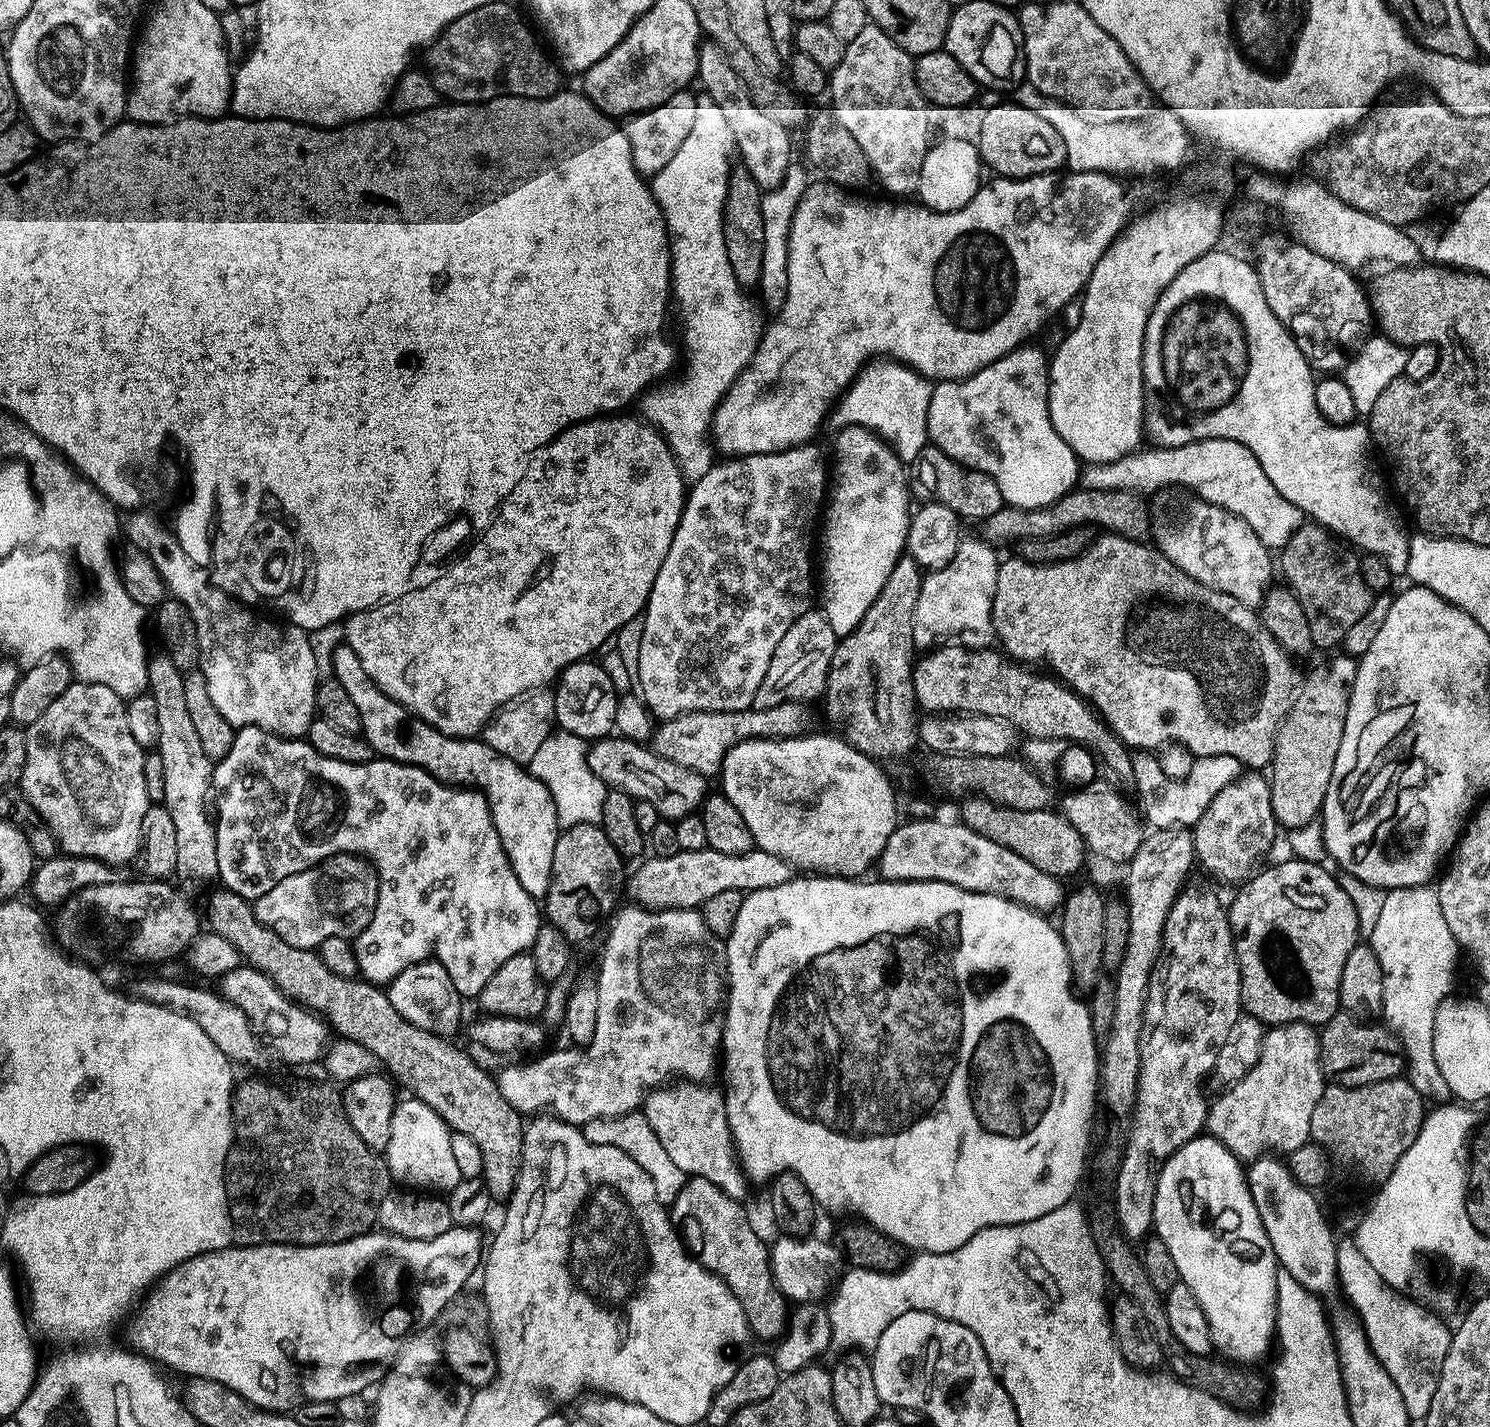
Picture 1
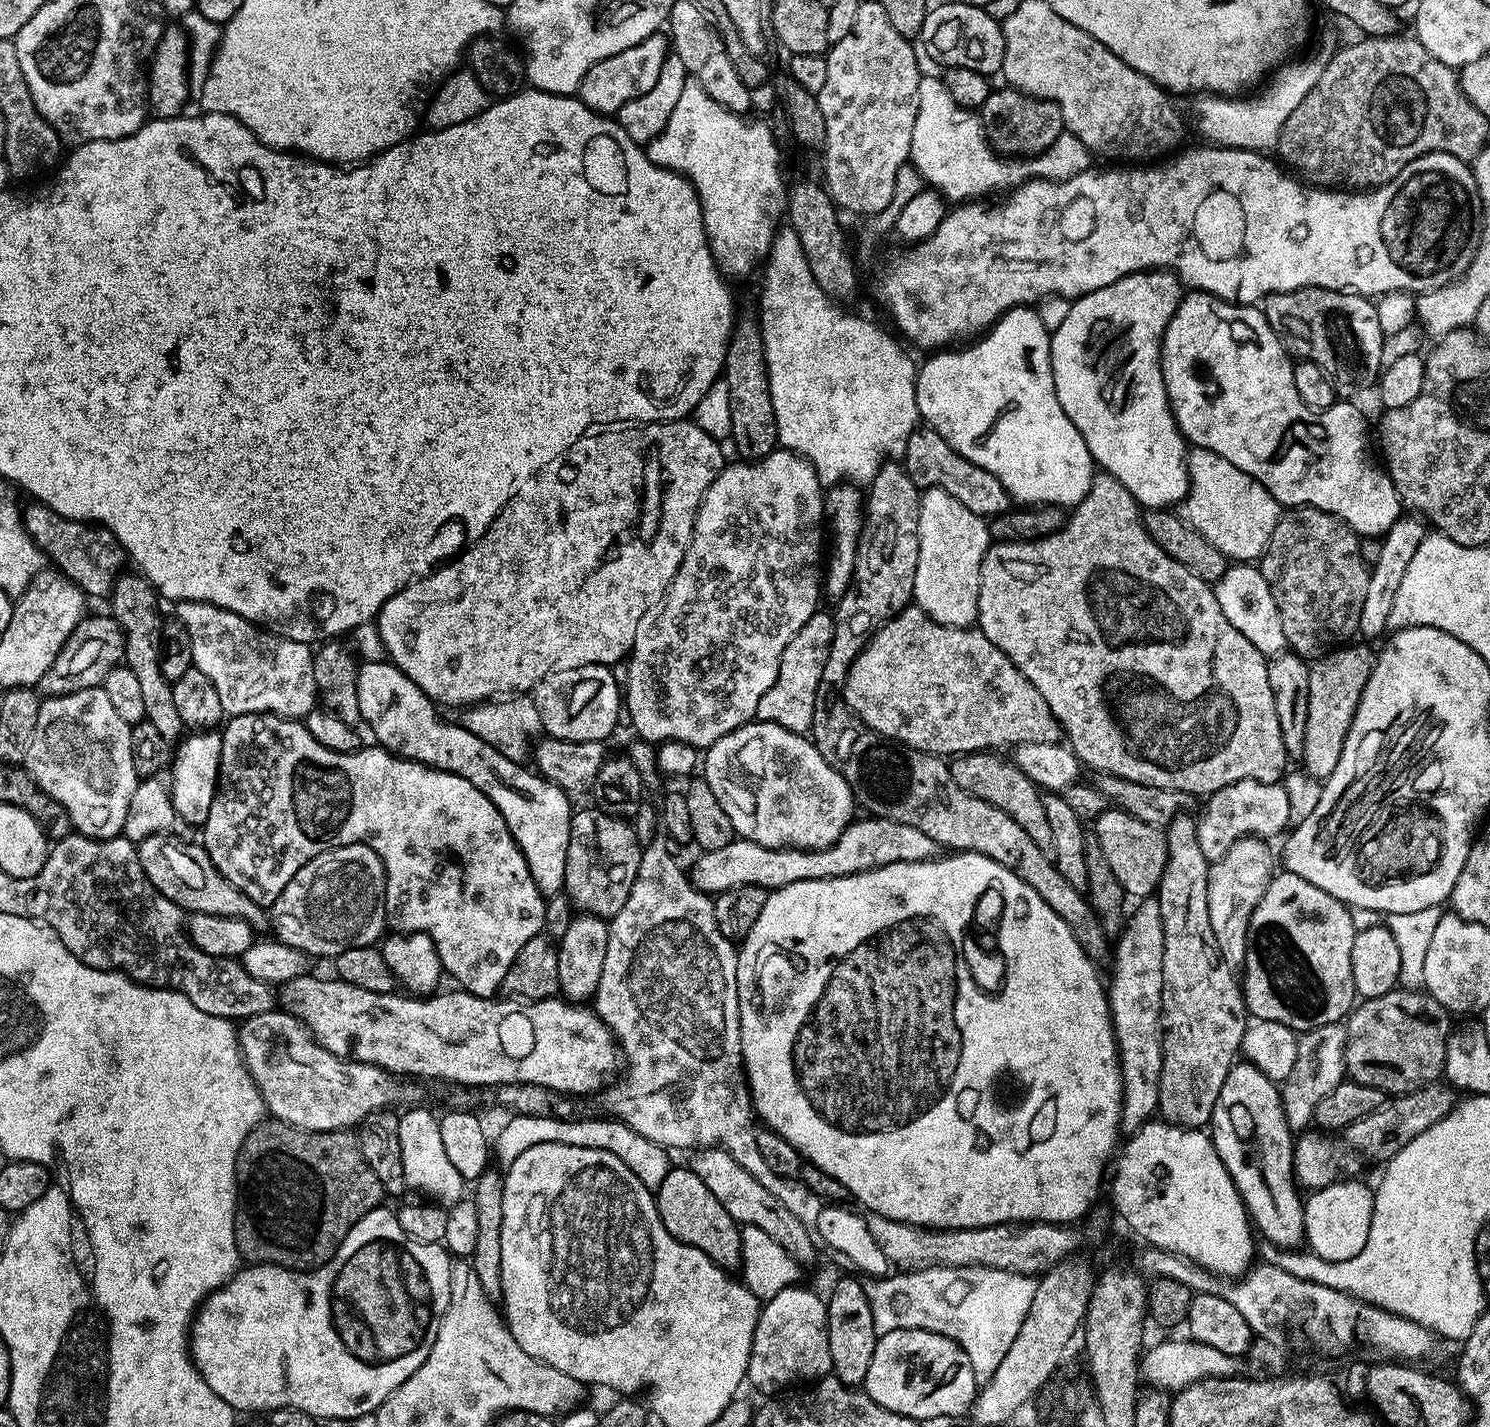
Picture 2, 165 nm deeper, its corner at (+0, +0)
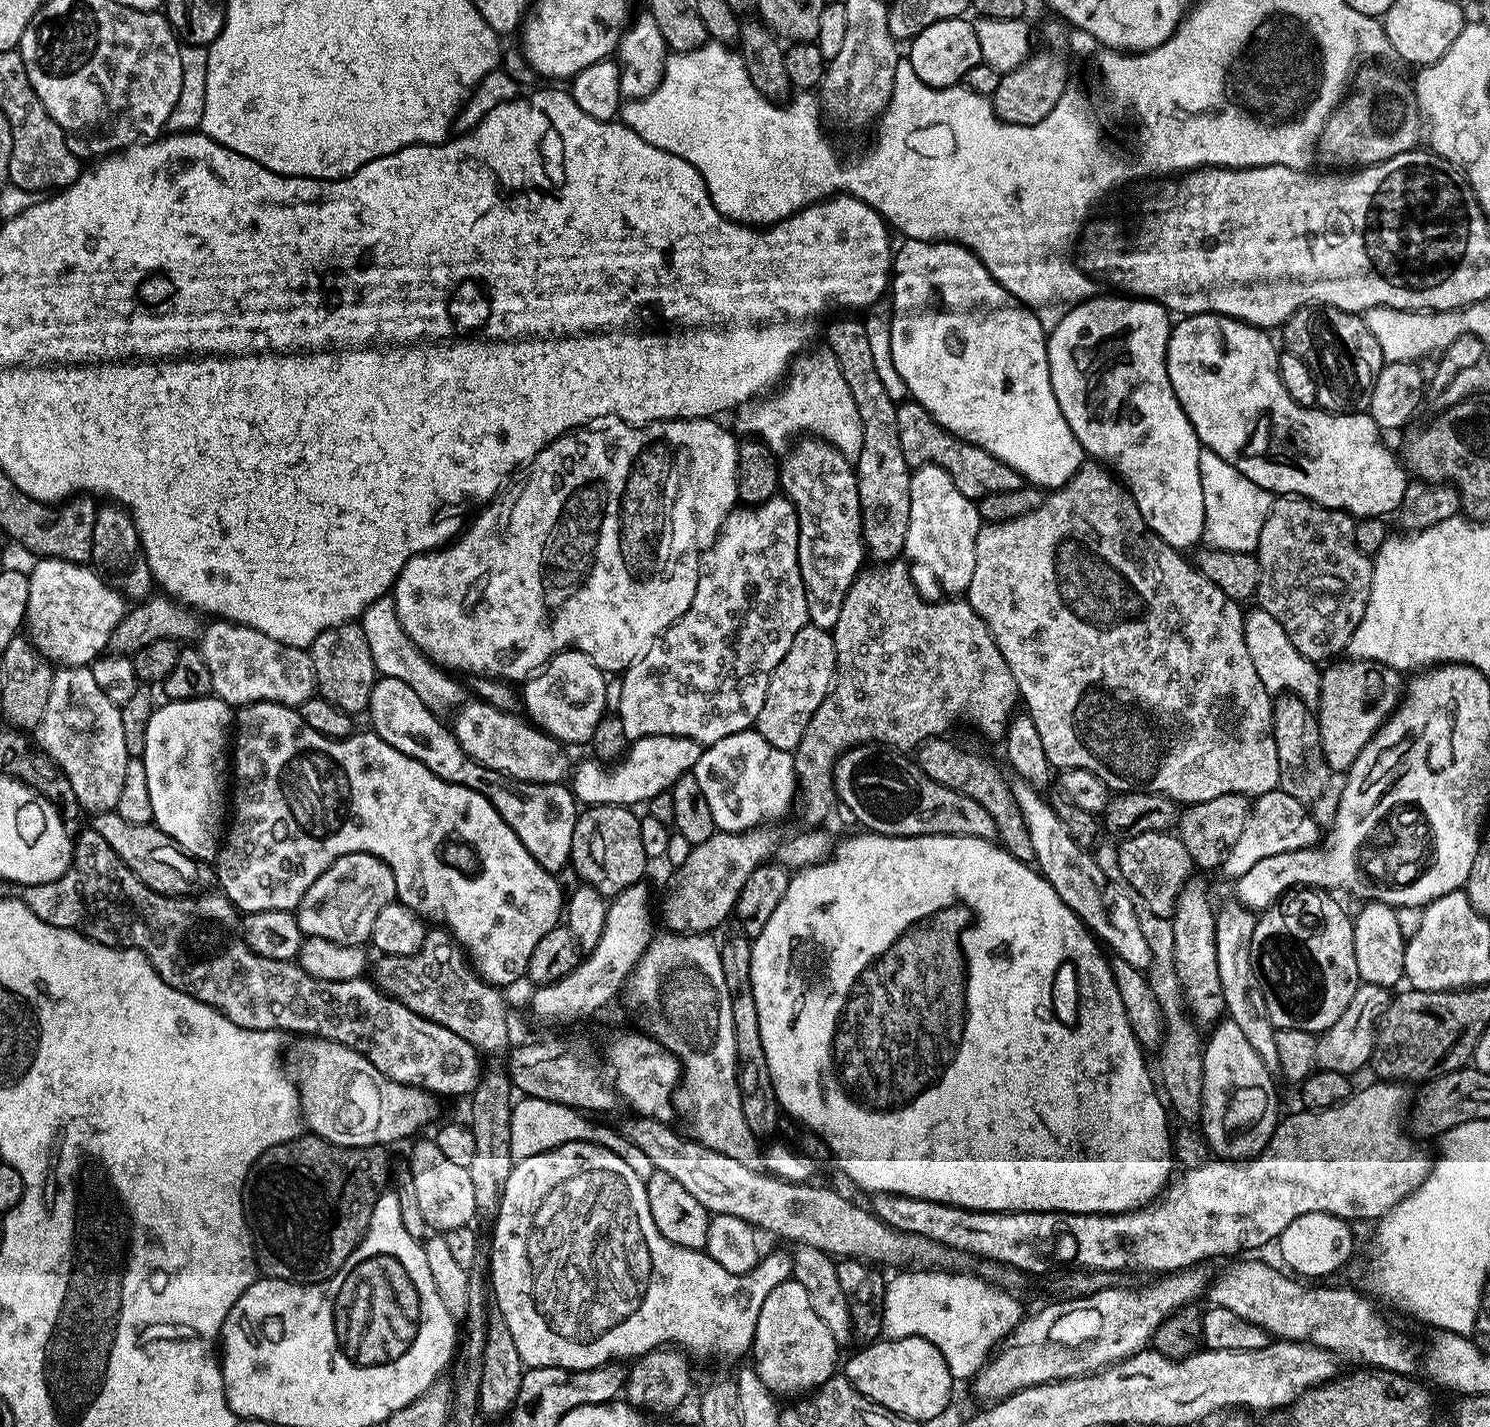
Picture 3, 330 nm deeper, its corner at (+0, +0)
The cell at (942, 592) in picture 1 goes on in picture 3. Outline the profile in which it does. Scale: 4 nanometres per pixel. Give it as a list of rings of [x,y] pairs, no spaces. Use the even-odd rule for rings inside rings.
[[[927,464],[913,471],[910,482],[910,523],[904,543],[903,555],[909,562],[912,581],[915,583],[921,597],[925,600],[943,599],[945,596],[958,596],[967,591],[974,574],[974,546],[977,534],[982,527],[979,505],[964,494],[951,481],[941,467]]]

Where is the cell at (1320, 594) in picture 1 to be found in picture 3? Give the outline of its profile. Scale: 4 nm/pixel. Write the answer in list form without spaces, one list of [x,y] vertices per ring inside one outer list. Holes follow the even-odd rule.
[[[1287,494],[1273,499],[1272,508],[1266,513],[1262,522],[1262,534],[1258,538],[1258,546],[1254,553],[1257,562],[1260,563],[1260,585],[1255,599],[1258,601],[1259,607],[1264,608],[1266,614],[1270,614],[1270,618],[1275,618],[1278,626],[1282,626],[1282,630],[1286,630],[1286,638],[1290,638],[1290,642],[1294,642],[1294,650],[1298,650],[1298,654],[1302,654],[1307,660],[1328,662],[1339,657],[1347,649],[1354,630],[1366,614],[1366,606],[1372,593],[1372,560],[1362,550],[1358,550],[1358,542],[1354,542],[1355,529],[1356,520],[1348,513],[1339,512],[1336,508],[1323,508],[1320,504],[1315,504],[1312,500],[1306,500],[1302,496]]]

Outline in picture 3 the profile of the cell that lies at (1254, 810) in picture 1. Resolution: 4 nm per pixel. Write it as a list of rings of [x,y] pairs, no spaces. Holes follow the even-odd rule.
[[[1231,902],[1223,909],[1222,907],[1216,914],[1216,949],[1218,950],[1218,976],[1222,982],[1222,994],[1224,995],[1224,1011],[1227,1019],[1234,1022],[1234,1026],[1238,1026],[1238,1030],[1242,1030],[1242,1034],[1246,1034],[1246,1042],[1250,1042],[1250,1046],[1256,1052],[1258,1058],[1262,1058],[1264,1065],[1269,1070],[1279,1069],[1278,1062],[1278,1044],[1276,1042],[1276,1027],[1272,1025],[1270,1014],[1266,1010],[1266,998],[1262,994],[1260,984],[1256,980],[1256,969],[1252,962],[1252,939],[1254,938],[1254,926],[1256,925],[1258,916],[1251,908],[1245,908],[1239,902]]]

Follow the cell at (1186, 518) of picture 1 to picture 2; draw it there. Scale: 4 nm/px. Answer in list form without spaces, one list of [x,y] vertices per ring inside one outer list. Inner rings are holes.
[[[1248,562],[1233,563],[1222,574],[1222,578],[1216,581],[1214,591],[1218,606],[1222,606],[1222,614],[1226,614],[1230,626],[1251,636],[1254,646],[1265,658],[1276,657],[1288,648],[1274,594],[1270,594],[1270,586],[1266,586],[1266,578],[1262,578],[1259,567]]]

